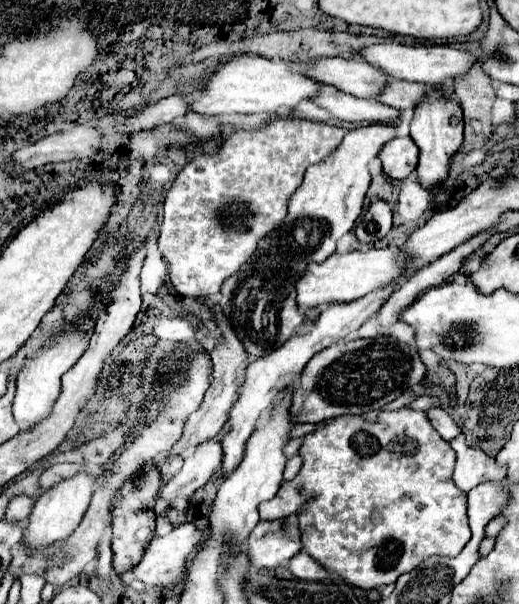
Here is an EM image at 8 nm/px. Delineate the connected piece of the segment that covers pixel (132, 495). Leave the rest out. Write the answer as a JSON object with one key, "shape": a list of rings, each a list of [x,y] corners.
{"shape":[[[147,473],[139,477],[131,477],[123,483],[123,487],[117,491],[121,499],[117,501],[117,509],[113,511],[113,569],[121,577],[123,573],[131,571],[139,561],[147,547],[147,543],[153,537],[155,531],[155,515],[153,515],[153,501],[159,491],[159,475]]]}

